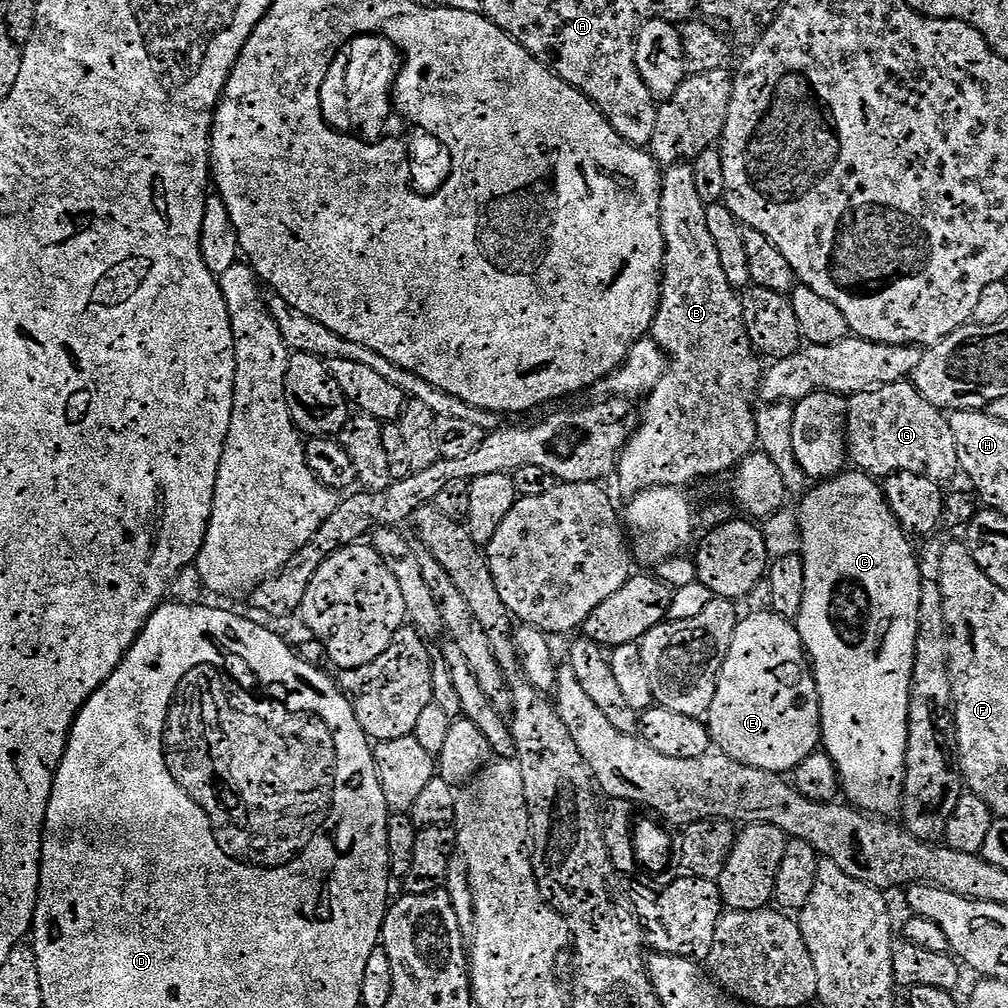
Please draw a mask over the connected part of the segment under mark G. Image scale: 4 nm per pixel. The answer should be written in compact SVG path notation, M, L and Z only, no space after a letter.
M912 382L883 384L866 392L857 392L848 400L848 423L846 425L846 443L857 469L869 474L884 472L895 474L909 472L925 476L937 482L945 482L952 475L957 475L958 446L954 442L954 430L951 419L943 411L927 401Z

